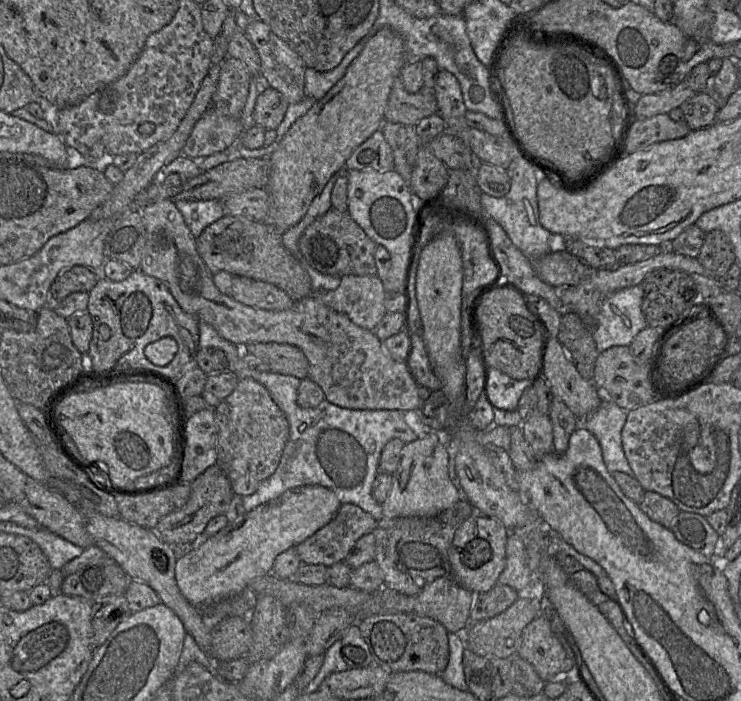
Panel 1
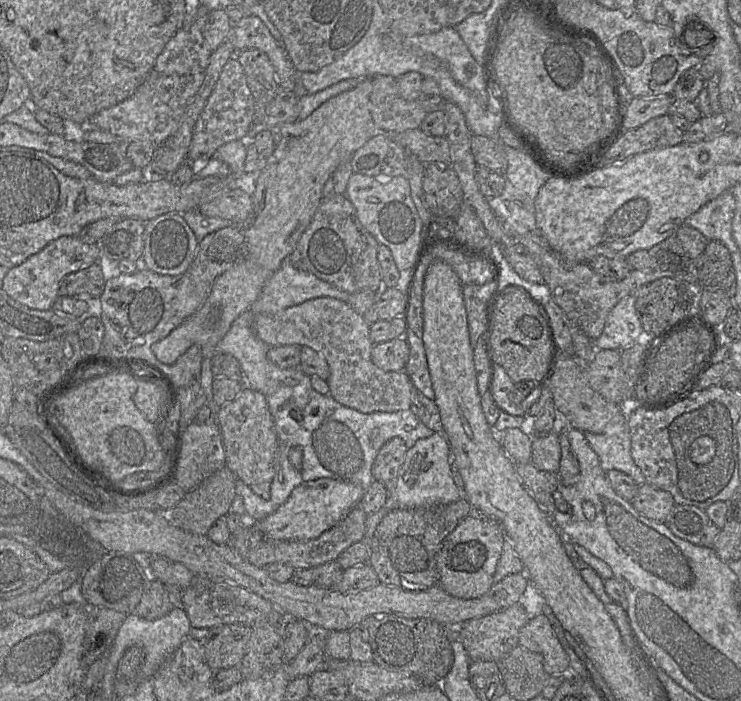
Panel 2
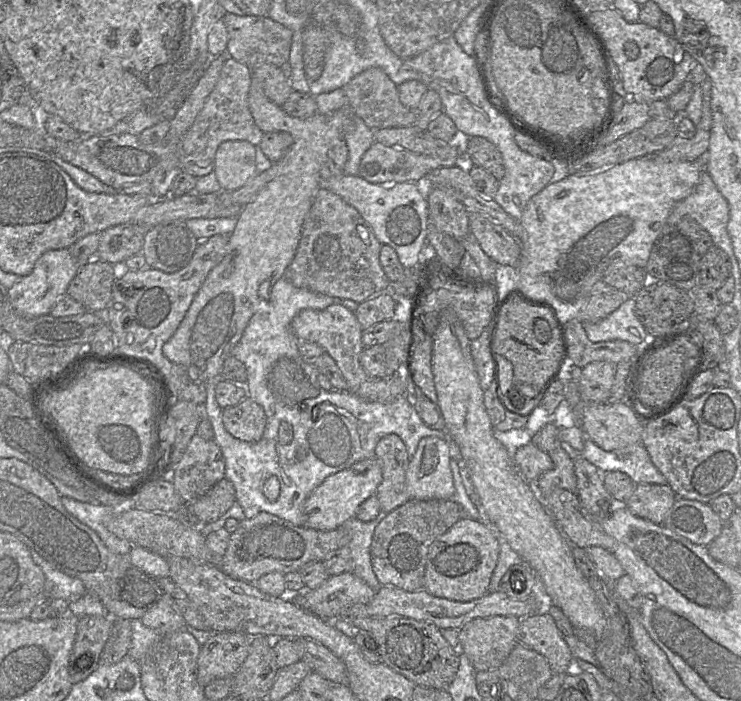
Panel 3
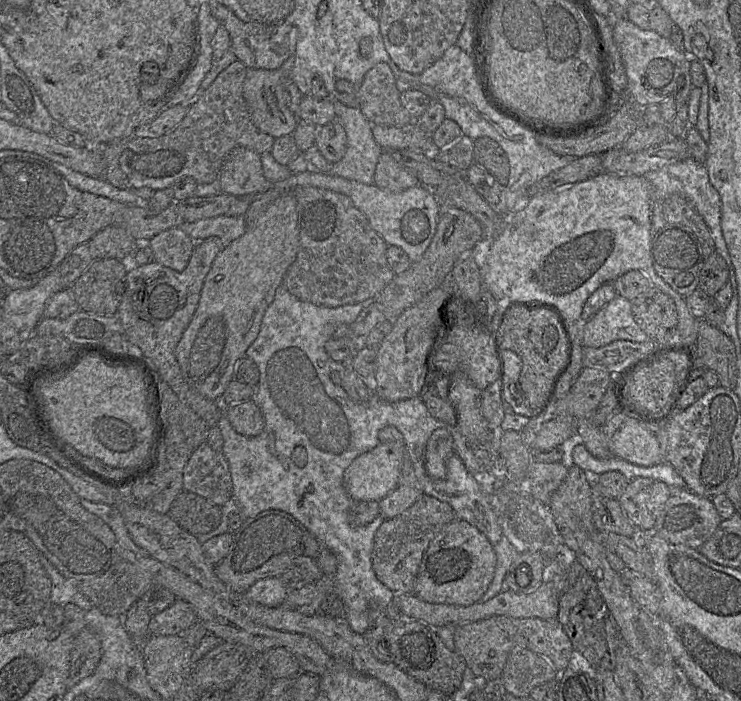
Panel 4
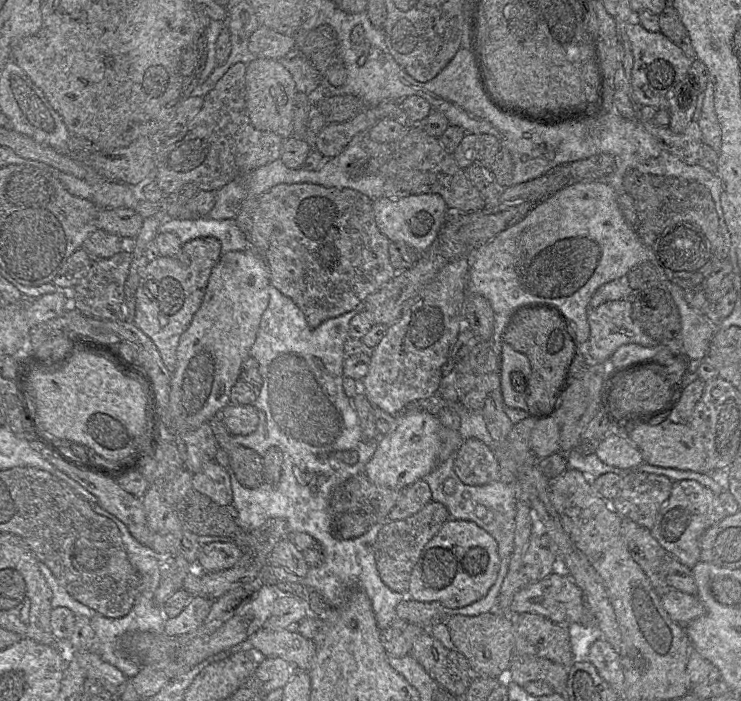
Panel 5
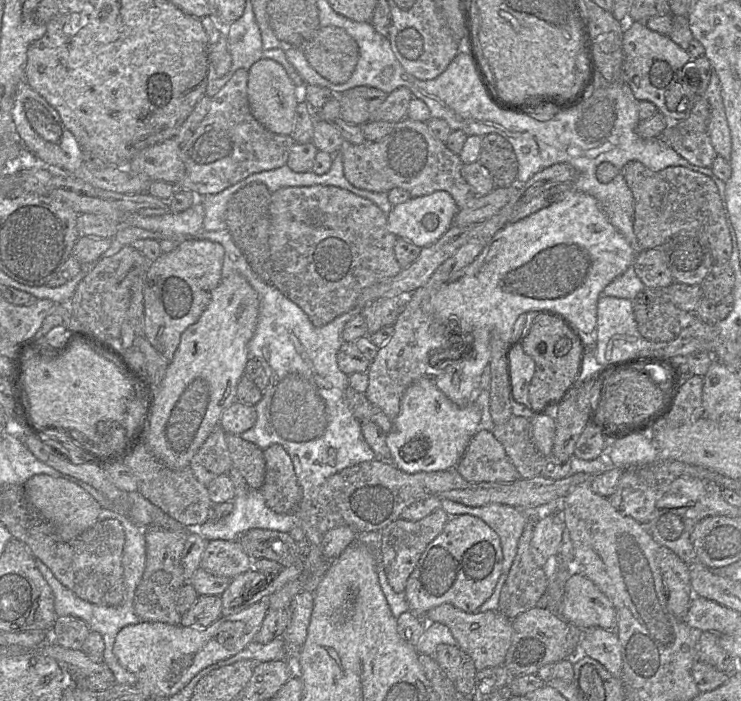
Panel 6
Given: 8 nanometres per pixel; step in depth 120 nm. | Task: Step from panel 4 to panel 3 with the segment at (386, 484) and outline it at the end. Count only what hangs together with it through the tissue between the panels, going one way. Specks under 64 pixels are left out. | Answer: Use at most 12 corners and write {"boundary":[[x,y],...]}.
{"boundary":[[375,457],[328,476],[304,502],[305,527],[334,530],[377,493]]}

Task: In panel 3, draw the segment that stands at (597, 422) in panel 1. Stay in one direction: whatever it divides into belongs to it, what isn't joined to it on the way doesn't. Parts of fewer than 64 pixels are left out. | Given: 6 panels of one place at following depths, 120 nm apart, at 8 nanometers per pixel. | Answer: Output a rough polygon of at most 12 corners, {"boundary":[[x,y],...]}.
{"boundary":[[585,438],[580,456],[602,474],[667,484],[642,443],[605,451]]}

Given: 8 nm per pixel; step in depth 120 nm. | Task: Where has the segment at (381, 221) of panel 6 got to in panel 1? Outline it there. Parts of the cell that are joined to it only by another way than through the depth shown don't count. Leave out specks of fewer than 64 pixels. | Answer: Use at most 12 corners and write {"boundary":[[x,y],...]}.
{"boundary":[[331,208],[301,235],[307,263],[340,277],[377,274],[377,244]]}

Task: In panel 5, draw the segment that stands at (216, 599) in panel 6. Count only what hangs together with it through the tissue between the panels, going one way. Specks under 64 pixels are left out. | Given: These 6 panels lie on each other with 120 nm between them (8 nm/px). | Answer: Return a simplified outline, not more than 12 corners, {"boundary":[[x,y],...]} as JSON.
{"boundary":[[192,597],[178,616],[166,619],[164,634],[197,629],[213,600]]}

